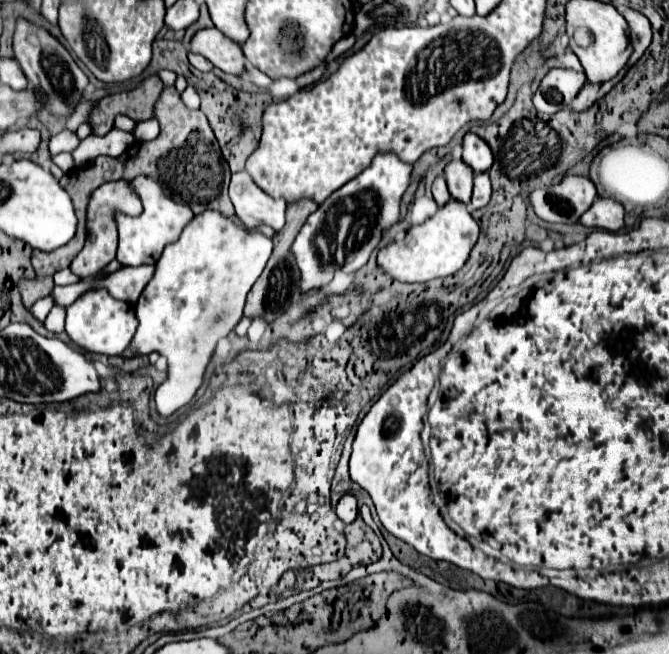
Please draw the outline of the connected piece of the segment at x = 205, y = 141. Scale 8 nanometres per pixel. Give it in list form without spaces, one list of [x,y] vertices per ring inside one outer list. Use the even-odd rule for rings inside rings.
[[[166,87],[166,89],[162,89],[162,93],[154,105],[154,119],[158,119],[158,123],[160,123],[160,135],[154,141],[136,143],[134,147],[126,149],[120,157],[98,157],[92,165],[70,169],[60,179],[60,185],[72,197],[76,217],[78,217],[78,229],[76,229],[76,237],[72,237],[72,241],[68,241],[68,245],[62,245],[56,251],[50,251],[50,253],[42,253],[36,249],[32,251],[32,265],[38,275],[40,273],[54,275],[56,271],[68,267],[72,263],[72,259],[78,255],[78,251],[84,247],[84,239],[86,239],[84,217],[86,217],[86,205],[88,205],[86,195],[90,195],[98,185],[102,185],[106,181],[118,181],[118,179],[132,181],[138,175],[152,177],[160,183],[164,193],[168,197],[172,197],[172,201],[188,205],[194,211],[194,215],[200,215],[206,209],[216,209],[216,211],[224,213],[226,217],[234,215],[232,203],[228,199],[228,165],[222,159],[218,141],[208,125],[206,115],[202,111],[188,109],[182,103],[180,93],[174,87]],[[206,193],[218,193],[218,195],[206,203]]]

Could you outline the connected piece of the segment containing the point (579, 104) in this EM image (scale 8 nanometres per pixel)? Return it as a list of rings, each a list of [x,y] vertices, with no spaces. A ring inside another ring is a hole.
[[[590,81],[584,83],[584,89],[580,89],[580,93],[576,95],[576,99],[572,101],[572,109],[574,111],[584,111],[588,109],[596,99],[604,97],[608,93],[608,89],[612,87],[612,81],[604,83],[604,85],[592,85]]]

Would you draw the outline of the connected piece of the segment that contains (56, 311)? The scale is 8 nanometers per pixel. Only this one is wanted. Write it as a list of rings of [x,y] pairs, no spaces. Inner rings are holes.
[[[54,305],[52,311],[48,313],[44,325],[46,325],[46,329],[52,331],[52,333],[62,333],[62,331],[64,331],[64,321],[66,321],[66,307]]]

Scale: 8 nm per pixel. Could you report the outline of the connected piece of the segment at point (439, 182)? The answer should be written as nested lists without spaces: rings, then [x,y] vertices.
[[[438,175],[438,177],[434,179],[434,183],[432,183],[432,195],[434,195],[434,199],[436,199],[438,205],[446,205],[446,203],[448,203],[450,193],[448,193],[448,189],[446,189],[446,181],[444,181],[442,175]]]

